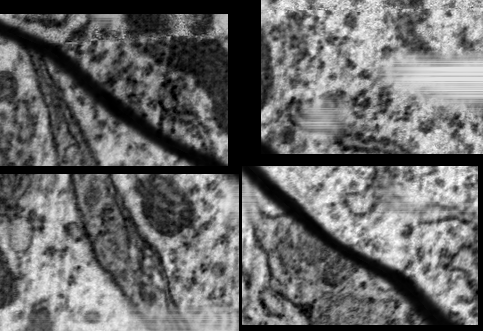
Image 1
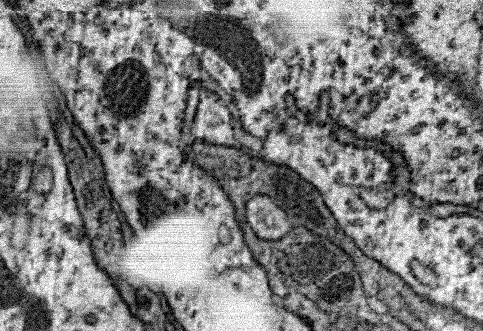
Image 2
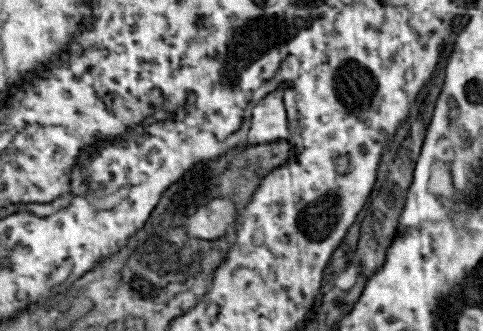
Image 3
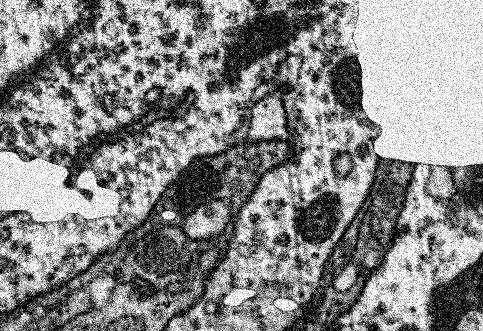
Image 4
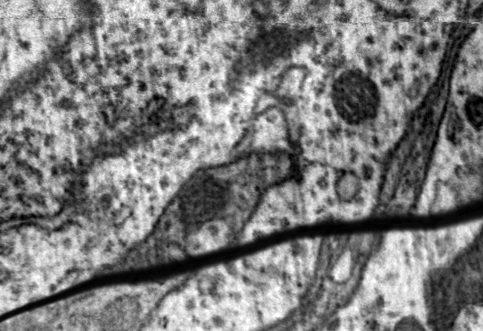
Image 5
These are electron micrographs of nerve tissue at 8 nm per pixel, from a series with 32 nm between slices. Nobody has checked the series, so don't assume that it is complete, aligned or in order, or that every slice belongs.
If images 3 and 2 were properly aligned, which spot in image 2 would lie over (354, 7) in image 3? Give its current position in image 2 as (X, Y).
(128, 7)

